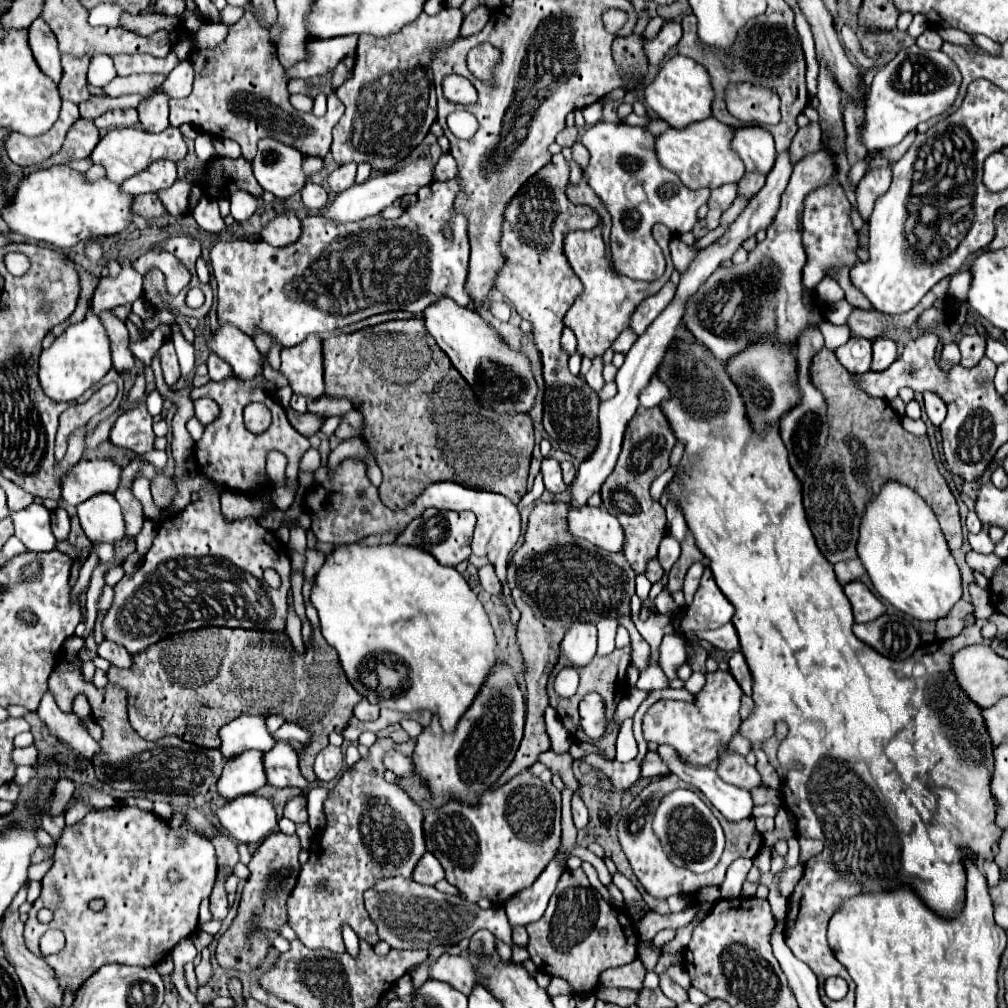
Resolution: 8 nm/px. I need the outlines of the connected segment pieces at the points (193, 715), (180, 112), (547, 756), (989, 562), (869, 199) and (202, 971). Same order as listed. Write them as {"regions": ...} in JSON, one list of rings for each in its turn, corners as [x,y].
{"regions":[[[[202,628],[194,632],[182,632],[160,640],[134,656],[134,664],[126,670],[110,666],[108,680],[130,692],[130,724],[146,740],[158,740],[162,736],[178,736],[202,748],[218,746],[218,728],[232,722],[246,712],[274,714],[280,710],[314,712],[314,724],[306,724],[312,738],[302,748],[302,774],[308,784],[316,782],[312,770],[316,754],[328,744],[330,732],[342,732],[348,724],[354,706],[362,696],[348,682],[336,650],[322,638],[320,628],[312,628],[310,646],[304,654],[298,654],[286,632],[264,630],[240,630],[240,628]]],[[[244,12],[244,16],[228,26],[228,36],[224,42],[216,44],[214,48],[204,48],[196,42],[196,32],[188,32],[188,42],[190,42],[190,52],[188,52],[188,60],[196,72],[194,78],[194,90],[188,98],[182,100],[170,100],[170,126],[180,128],[182,124],[192,124],[198,130],[216,136],[216,138],[228,138],[240,144],[242,148],[242,158],[244,160],[252,160],[256,156],[256,144],[262,138],[274,138],[280,140],[288,146],[298,148],[304,156],[320,156],[324,158],[330,152],[330,144],[332,144],[332,128],[334,124],[338,124],[342,112],[344,112],[344,104],[336,98],[336,94],[332,94],[328,98],[328,112],[322,118],[316,118],[312,112],[298,112],[290,100],[288,100],[288,90],[286,90],[286,80],[282,80],[282,64],[278,62],[276,56],[276,46],[270,40],[270,34],[258,26],[256,18],[252,12]]],[[[548,750],[548,752],[540,754],[538,762],[542,762],[552,774],[558,774],[562,778],[562,782],[566,784],[566,788],[576,790],[580,786],[572,772],[572,756],[570,754],[556,754],[554,750]]],[[[968,552],[966,554],[966,562],[968,562],[968,566],[972,568],[972,570],[978,570],[978,572],[982,572],[986,578],[992,578],[992,574],[996,572],[996,568],[1000,566],[1000,564],[1004,564],[1000,558],[996,558],[994,554],[976,554],[976,552]]],[[[878,168],[864,176],[864,180],[856,188],[856,200],[858,200],[858,210],[862,218],[868,218],[872,214],[876,198],[890,188],[890,182],[892,182],[890,168]]],[[[205,948],[202,951],[203,957],[200,965],[195,966],[195,974],[197,976],[198,987],[206,985],[208,983],[208,980],[213,975],[210,957],[206,957],[209,956],[209,954],[210,953],[208,953],[208,948]]]]}

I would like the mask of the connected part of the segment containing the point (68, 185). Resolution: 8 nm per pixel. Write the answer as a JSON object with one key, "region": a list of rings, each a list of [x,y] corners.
{"region":[[[52,166],[36,170],[18,186],[14,200],[2,210],[4,220],[22,236],[44,240],[56,248],[72,248],[78,242],[122,234],[132,222],[134,196],[108,180],[86,180],[86,176],[68,166]]]}

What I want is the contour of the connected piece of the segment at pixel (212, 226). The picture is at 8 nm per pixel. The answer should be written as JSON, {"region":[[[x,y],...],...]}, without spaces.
{"region":[[[202,196],[200,204],[194,208],[192,216],[198,222],[198,226],[208,232],[220,234],[226,229],[226,224],[218,212],[218,202],[206,200],[206,196]]]}

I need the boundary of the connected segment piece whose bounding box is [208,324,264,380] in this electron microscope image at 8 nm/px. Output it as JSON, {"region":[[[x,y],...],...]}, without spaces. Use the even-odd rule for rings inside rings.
{"region":[[[220,324],[218,332],[210,336],[208,346],[232,366],[234,374],[240,380],[252,380],[262,374],[264,356],[254,346],[254,340],[250,340],[250,336],[246,336],[244,332],[238,332],[238,328]]]}

